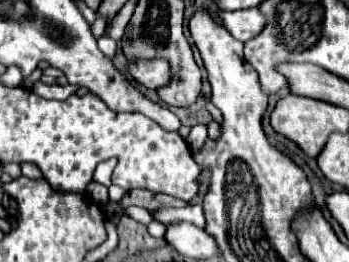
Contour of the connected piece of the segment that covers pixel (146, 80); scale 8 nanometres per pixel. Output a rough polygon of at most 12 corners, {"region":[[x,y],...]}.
{"region":[[165,60],[129,62],[135,82],[157,90],[169,84]]}

